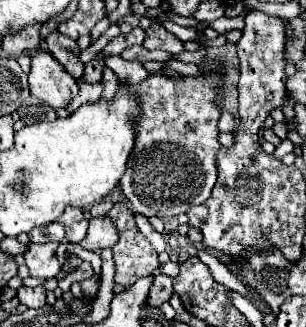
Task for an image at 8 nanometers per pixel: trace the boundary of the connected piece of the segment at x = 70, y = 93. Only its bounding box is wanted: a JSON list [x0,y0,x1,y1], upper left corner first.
[29,51,79,109]

